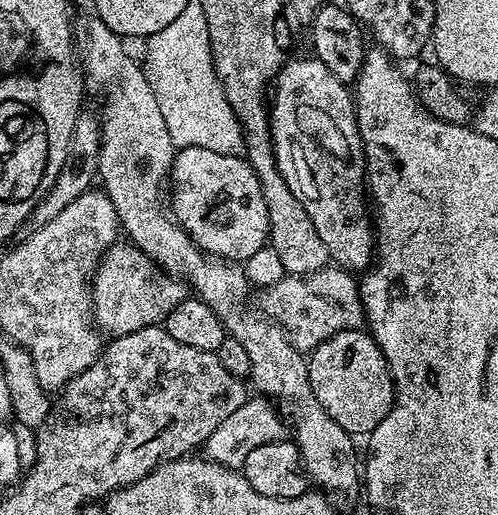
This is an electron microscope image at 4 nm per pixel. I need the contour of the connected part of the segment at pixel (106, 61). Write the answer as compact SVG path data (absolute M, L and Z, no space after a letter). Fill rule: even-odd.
M89 17L85 23L75 24L74 47L87 90L104 94L104 112L98 115L100 156L96 169L99 182L104 182L102 190L114 205L123 234L133 247L154 260L157 267L183 279L203 303L218 313L225 332L250 353L251 386L253 383L260 390L257 392L269 400L281 399L278 405L285 420L296 419L290 423L290 431L296 434L294 442L309 480L333 496L348 495L362 483L356 447L352 444L355 442L353 436L318 405L310 389L305 352L290 345L279 323L273 323L263 313L258 314L255 306L247 307L250 284L243 266L206 255L166 210L166 184L170 179L174 148L166 121L162 121L162 109L158 109L154 98L154 89L150 89L143 66L128 56L124 43L121 36L106 29L98 18Z

